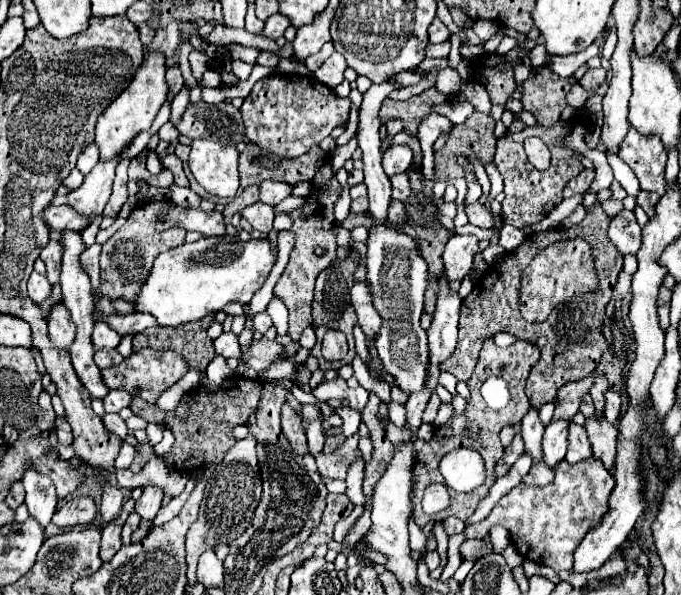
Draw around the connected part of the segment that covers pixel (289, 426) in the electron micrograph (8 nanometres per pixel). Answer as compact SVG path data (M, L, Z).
M287 403L283 405L283 413L281 413L281 429L283 429L283 435L287 437L287 441L291 443L291 447L299 455L305 455L307 453L307 439L305 439L301 419Z

